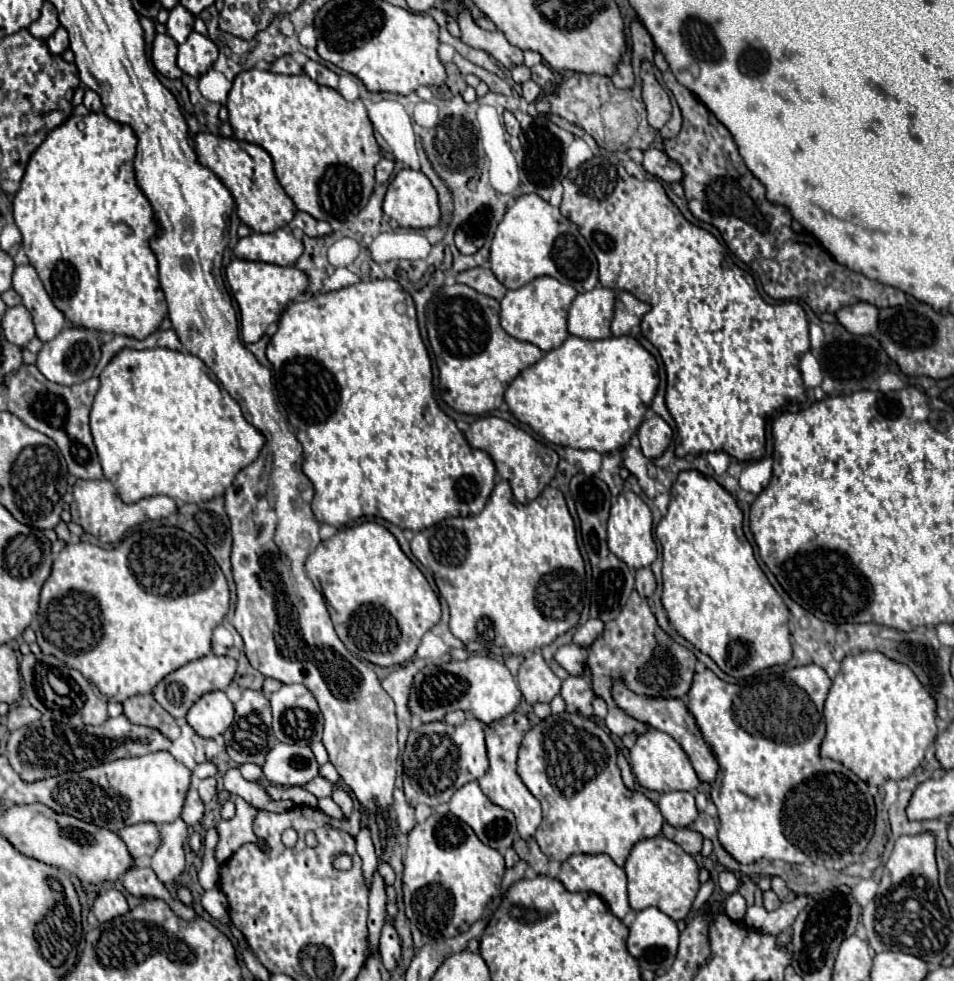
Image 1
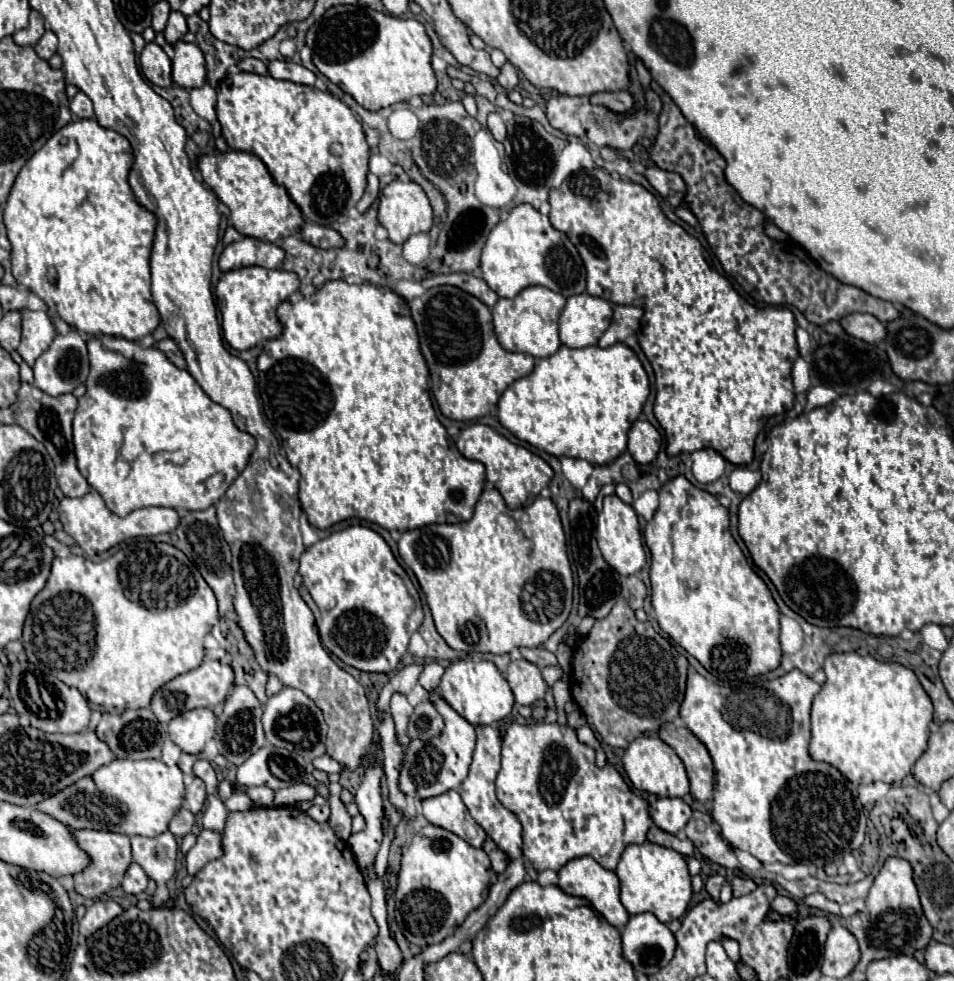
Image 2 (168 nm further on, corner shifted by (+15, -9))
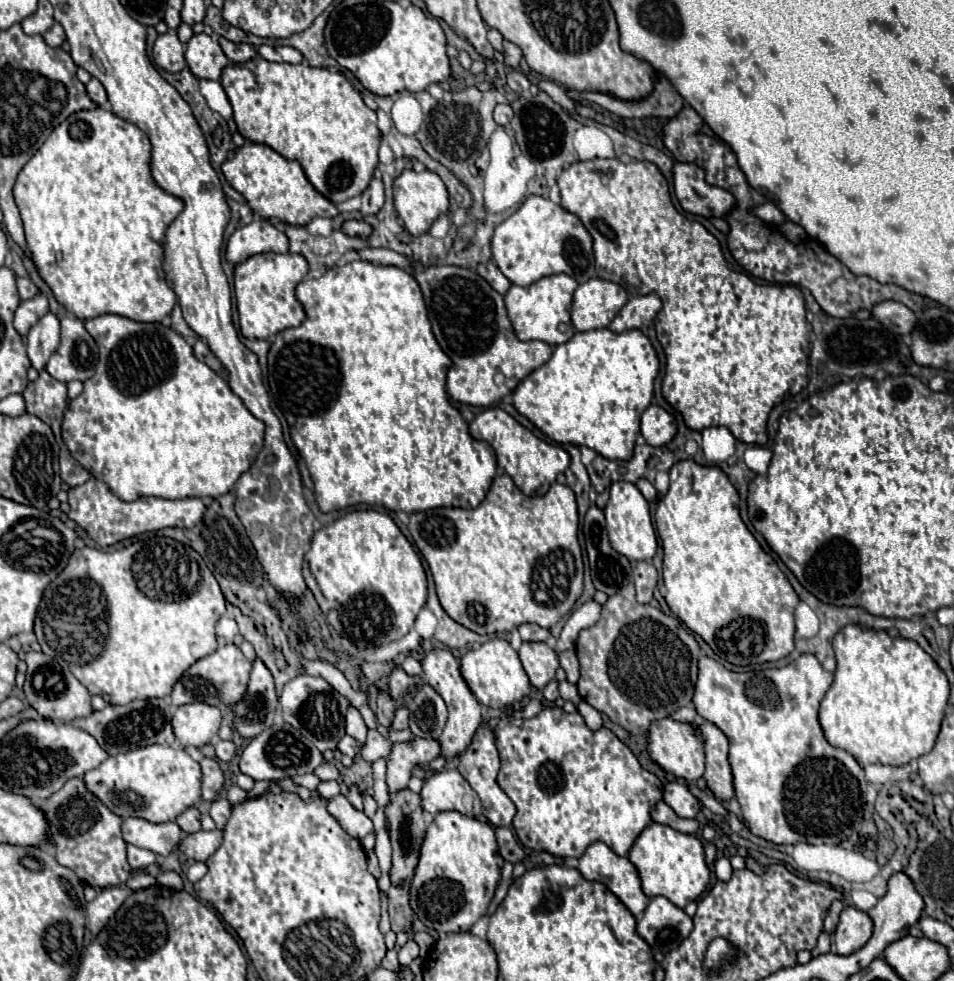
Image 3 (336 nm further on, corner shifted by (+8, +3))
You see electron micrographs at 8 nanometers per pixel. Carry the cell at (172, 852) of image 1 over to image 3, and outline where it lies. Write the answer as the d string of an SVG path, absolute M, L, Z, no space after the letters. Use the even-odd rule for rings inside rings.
M123 818L121 834L125 842L163 856L177 848L181 840L181 828L175 822L153 824L143 818Z

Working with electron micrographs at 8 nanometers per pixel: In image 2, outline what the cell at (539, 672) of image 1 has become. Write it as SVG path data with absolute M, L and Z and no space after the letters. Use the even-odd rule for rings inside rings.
M528 660L510 662L506 670L506 680L516 698L516 704L520 706L530 706L538 700L544 700L546 690L548 690L546 682L542 680L540 670Z

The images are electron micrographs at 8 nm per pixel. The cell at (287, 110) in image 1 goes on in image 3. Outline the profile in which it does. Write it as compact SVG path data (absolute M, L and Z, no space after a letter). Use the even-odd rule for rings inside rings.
M253 56L243 64L227 64L221 74L221 84L233 106L239 134L251 142L267 144L287 160L299 160L307 180L331 202L341 204L347 198L359 196L373 178L373 170L379 164L377 150L381 144L381 132L377 128L375 110L367 108L361 94L341 74L327 68L313 68L307 62L299 64L275 64L265 58Z

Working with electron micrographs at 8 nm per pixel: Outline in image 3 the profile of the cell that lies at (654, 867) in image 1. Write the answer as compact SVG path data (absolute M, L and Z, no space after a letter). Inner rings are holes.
M653 822L651 826L647 826L635 840L627 858L637 866L643 892L649 898L665 896L679 908L685 908L689 902L695 902L709 884L711 872L705 862L703 842L693 834L677 832L665 824Z

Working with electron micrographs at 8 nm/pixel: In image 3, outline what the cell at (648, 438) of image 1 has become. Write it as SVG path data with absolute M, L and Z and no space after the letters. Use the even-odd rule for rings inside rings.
M653 404L641 414L641 434L651 446L663 446L671 442L677 432L675 416L669 414L665 408Z

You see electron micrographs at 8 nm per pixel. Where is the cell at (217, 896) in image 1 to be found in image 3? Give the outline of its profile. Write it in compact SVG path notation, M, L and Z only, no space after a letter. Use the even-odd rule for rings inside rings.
M113 886L103 888L97 894L97 898L87 904L87 929L93 936L97 936L103 930L103 926L127 900L127 896L131 896L131 890L127 886Z

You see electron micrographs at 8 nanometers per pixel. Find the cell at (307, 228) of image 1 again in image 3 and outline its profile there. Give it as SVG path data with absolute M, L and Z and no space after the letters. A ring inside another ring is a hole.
M347 220L347 222L343 224L343 232L349 234L349 236L357 236L357 238L367 240L367 238L371 236L373 228L371 228L365 220Z

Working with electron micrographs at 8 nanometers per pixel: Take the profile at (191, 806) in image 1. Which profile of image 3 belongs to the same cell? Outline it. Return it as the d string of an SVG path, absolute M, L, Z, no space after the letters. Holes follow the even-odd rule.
M195 806L193 808L187 808L175 822L187 834L193 834L193 832L199 832L201 830L201 814L199 814L199 810Z

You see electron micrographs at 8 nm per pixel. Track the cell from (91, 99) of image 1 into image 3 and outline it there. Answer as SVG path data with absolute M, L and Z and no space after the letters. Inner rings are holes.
M91 78L91 82L87 84L87 94L93 102L97 102L101 108L109 110L109 102L107 102L107 92L103 88L103 84L97 78Z

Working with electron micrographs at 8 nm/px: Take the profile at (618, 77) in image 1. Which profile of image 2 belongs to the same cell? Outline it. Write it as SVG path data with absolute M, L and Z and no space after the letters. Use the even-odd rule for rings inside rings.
M620 90L620 92L602 92L602 94L592 94L590 96L592 104L600 104L600 106L606 106L614 112L628 112L632 108L632 96L630 92L626 90Z

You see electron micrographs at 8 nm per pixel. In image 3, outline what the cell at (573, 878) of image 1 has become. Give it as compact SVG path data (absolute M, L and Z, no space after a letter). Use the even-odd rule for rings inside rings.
M595 842L579 858L579 872L587 880L603 882L629 910L639 916L649 904L649 898L641 890L641 878L629 858L617 856L607 844Z

